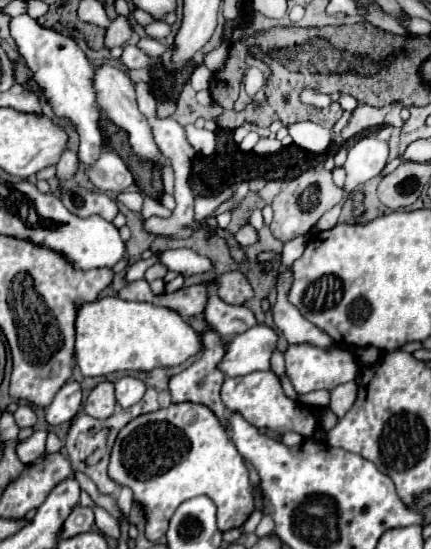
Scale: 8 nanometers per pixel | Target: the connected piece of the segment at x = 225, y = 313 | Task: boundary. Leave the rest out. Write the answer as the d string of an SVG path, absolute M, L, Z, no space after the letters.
M213 280L203 282L209 290L209 302L205 308L205 320L221 336L237 336L257 324L255 314L247 306L231 306L221 302L217 290L213 290Z

